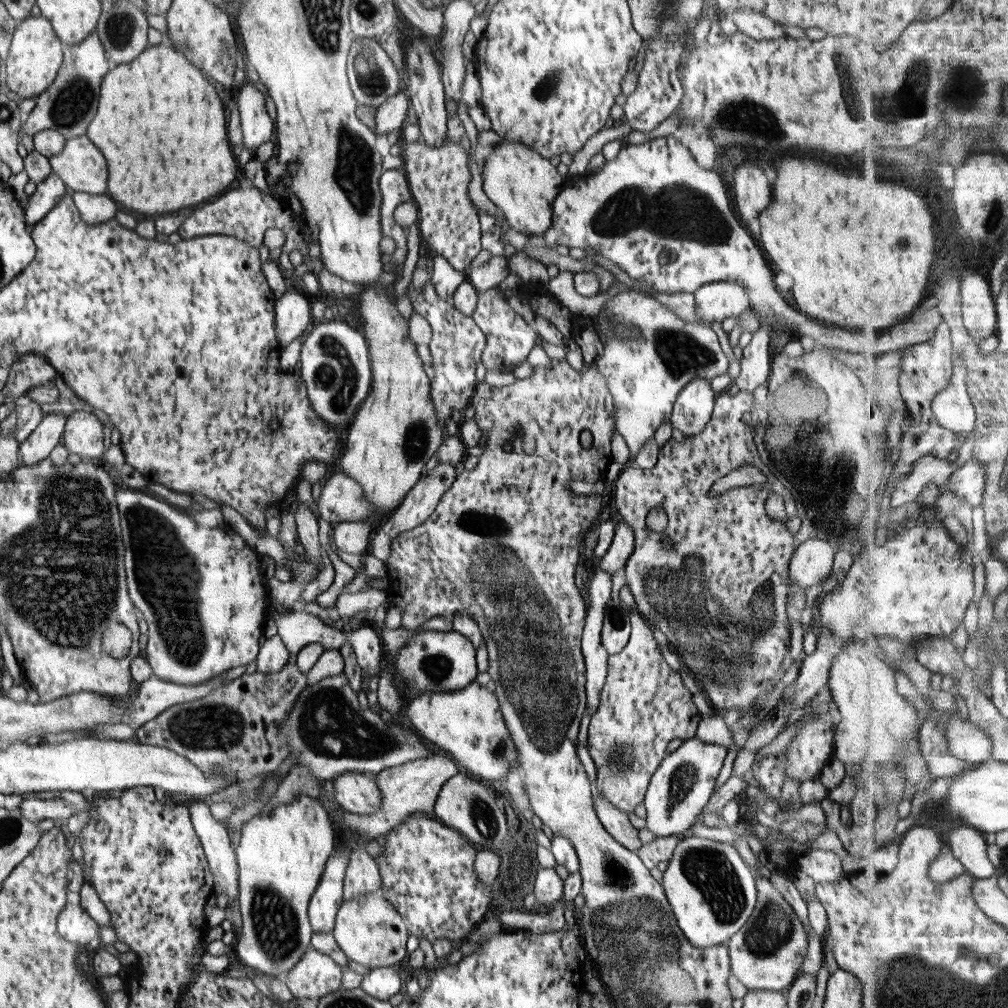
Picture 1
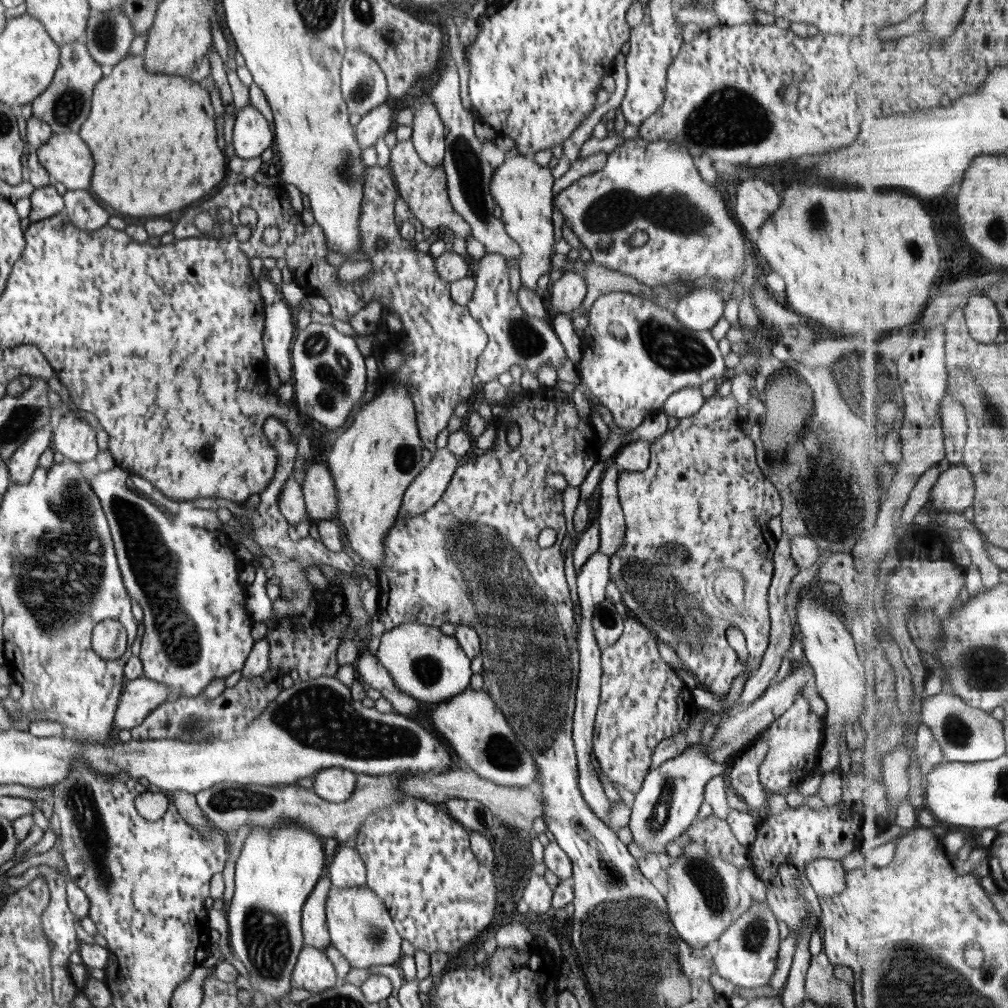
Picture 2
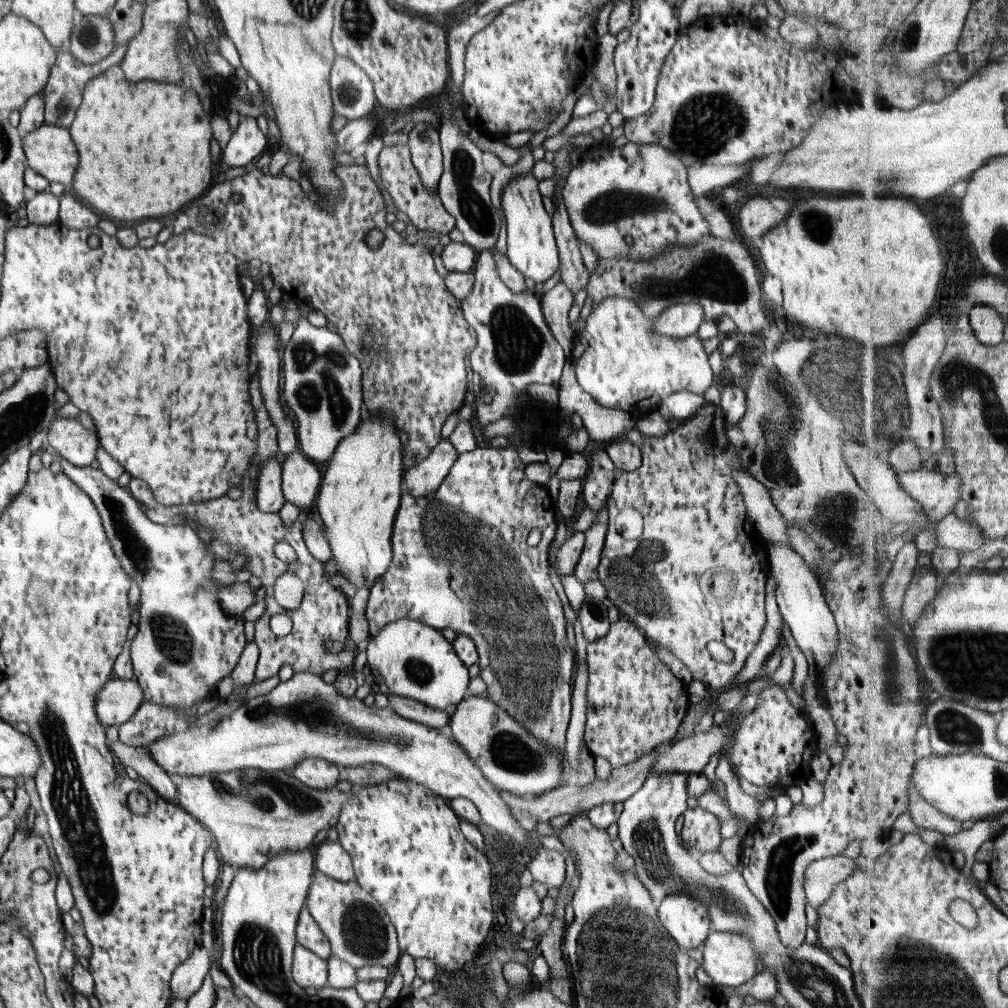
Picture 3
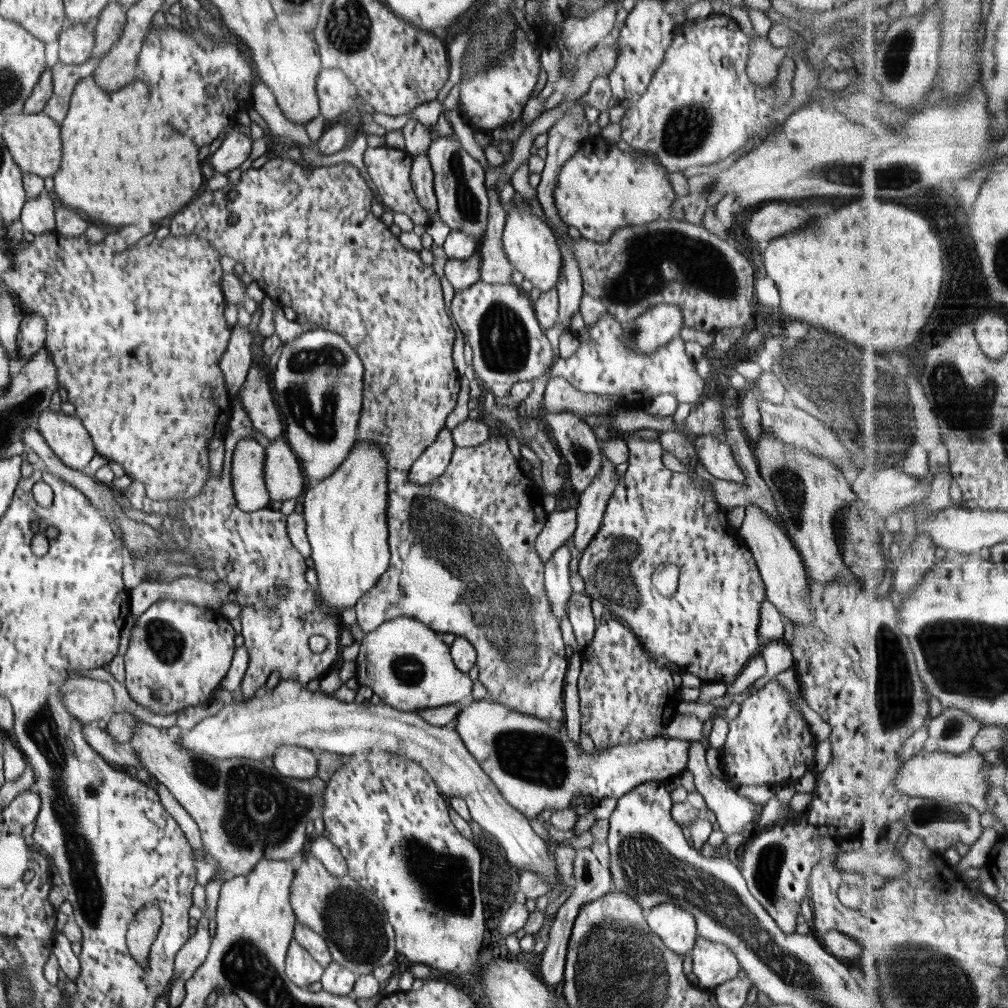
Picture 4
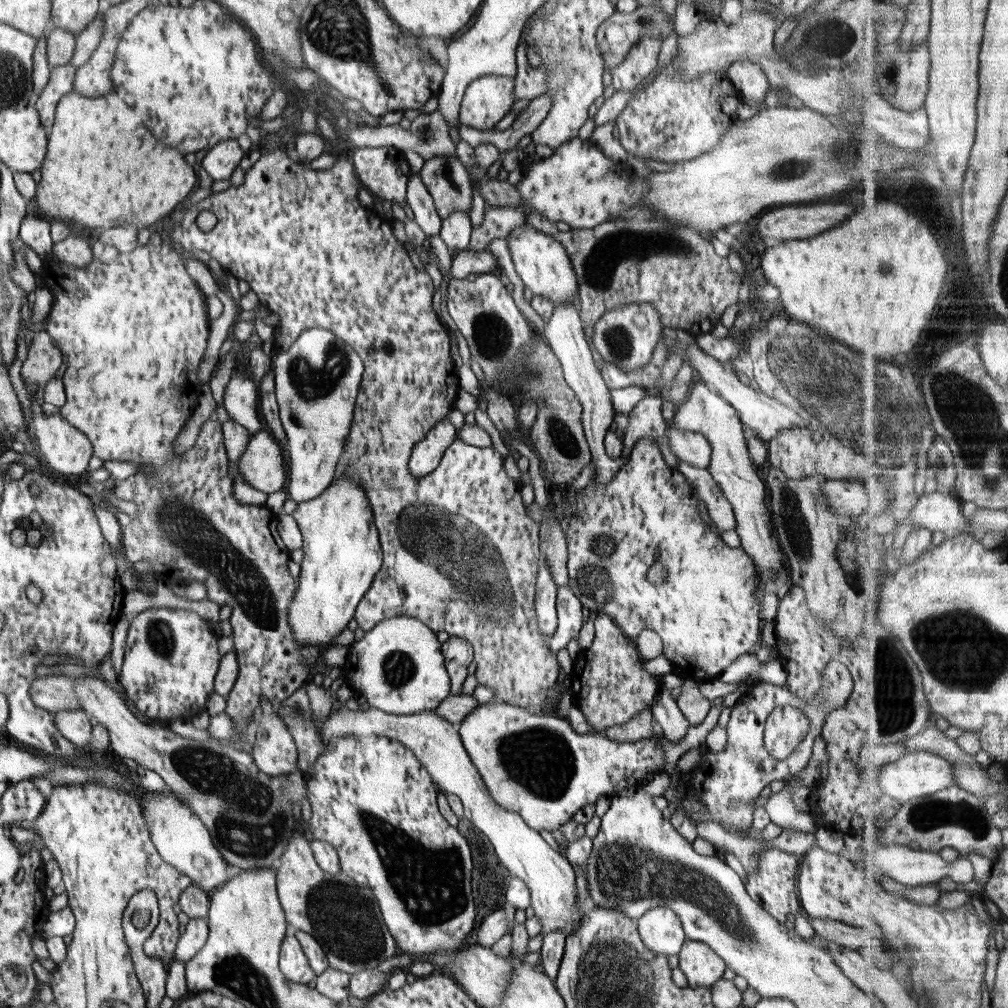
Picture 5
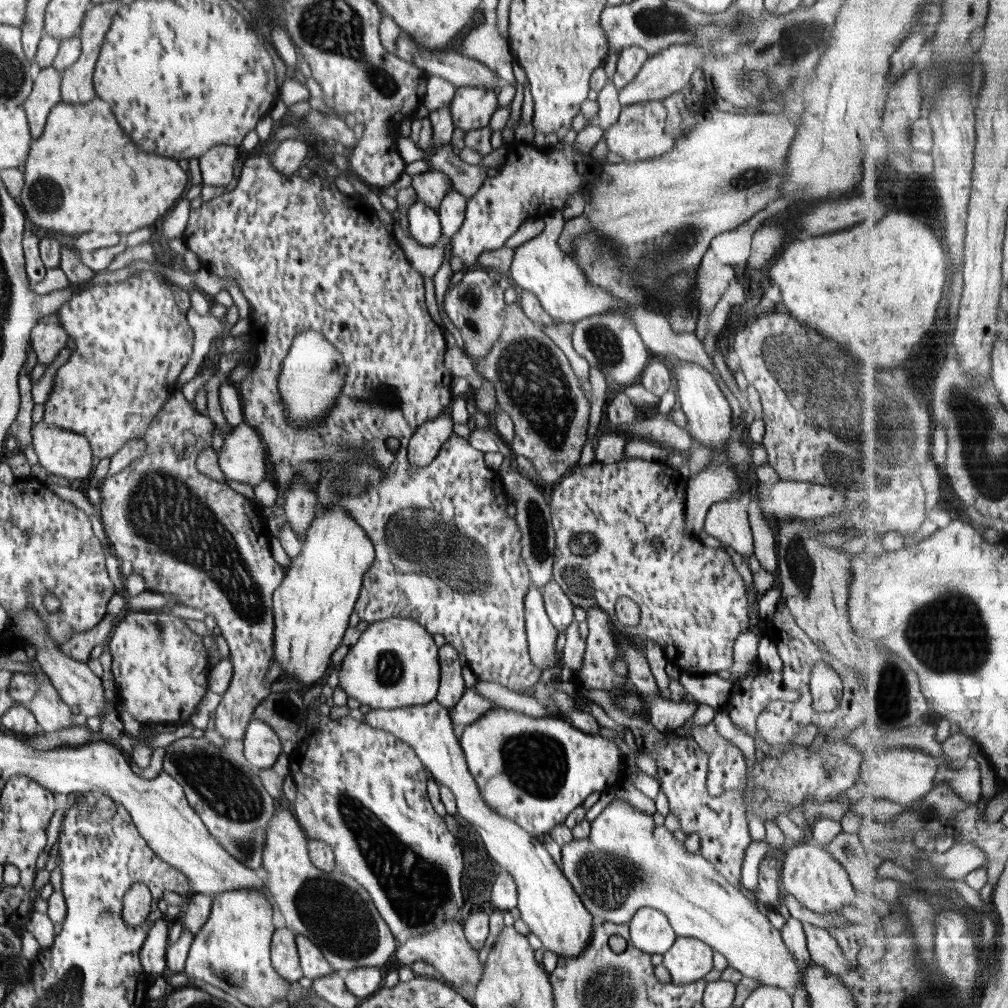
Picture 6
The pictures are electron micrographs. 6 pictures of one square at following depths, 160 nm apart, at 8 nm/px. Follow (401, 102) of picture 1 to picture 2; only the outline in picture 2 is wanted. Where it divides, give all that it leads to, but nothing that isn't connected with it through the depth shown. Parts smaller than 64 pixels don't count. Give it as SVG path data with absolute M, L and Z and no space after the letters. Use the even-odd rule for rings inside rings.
M388 104L376 106L368 114L362 115L360 123L355 126L358 144L367 149L372 147L378 138L382 138L392 128L392 110Z

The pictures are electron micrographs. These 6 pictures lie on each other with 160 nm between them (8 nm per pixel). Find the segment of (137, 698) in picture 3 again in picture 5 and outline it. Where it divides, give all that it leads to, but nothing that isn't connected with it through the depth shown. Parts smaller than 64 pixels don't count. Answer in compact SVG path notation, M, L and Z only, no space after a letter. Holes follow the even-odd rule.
M66 675L37 677L31 684L31 697L35 705L50 713L81 709L80 699L74 690L75 680Z

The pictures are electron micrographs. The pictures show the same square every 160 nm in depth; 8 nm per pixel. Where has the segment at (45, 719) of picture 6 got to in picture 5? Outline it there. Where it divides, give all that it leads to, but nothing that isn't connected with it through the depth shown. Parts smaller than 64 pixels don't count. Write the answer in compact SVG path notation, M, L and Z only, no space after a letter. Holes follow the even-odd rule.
M82 709L76 711L60 711L52 713L52 718L58 730L77 746L86 748L91 742L93 726L89 723L90 717Z

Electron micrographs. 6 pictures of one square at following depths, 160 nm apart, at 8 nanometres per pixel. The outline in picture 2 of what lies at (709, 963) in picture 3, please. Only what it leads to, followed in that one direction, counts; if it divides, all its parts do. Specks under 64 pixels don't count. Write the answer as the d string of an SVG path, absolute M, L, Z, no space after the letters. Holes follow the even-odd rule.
M753 899L748 910L742 911L737 920L720 935L718 952L713 956L716 974L736 987L747 989L760 988L770 983L774 975L780 936L784 933L780 922L774 918L772 909L766 902Z

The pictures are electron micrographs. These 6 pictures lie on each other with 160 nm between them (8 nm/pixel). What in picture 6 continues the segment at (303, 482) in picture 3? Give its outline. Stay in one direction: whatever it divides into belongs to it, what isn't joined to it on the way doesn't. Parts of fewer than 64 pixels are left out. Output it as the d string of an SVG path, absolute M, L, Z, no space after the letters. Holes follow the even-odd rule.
M244 422L234 426L232 433L224 437L218 466L227 479L252 487L269 480L264 444L257 432Z

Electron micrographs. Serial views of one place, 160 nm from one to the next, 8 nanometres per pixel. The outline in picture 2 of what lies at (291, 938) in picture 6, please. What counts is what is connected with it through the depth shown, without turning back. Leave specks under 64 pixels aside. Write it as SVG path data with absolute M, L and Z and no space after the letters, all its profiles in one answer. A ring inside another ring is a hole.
M303 946L292 971L291 986L316 996L337 987L338 978L332 961L318 948Z

